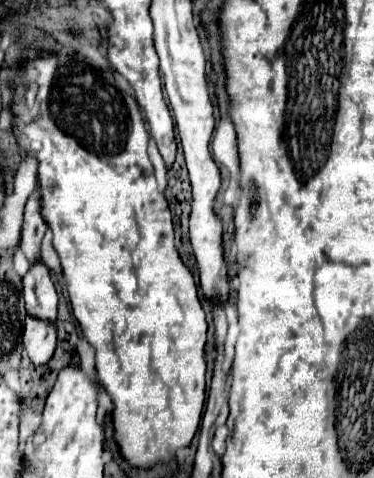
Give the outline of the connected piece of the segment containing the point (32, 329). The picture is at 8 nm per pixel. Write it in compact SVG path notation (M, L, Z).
M27 317L25 331L23 331L23 347L35 367L49 363L55 353L57 331L53 325L45 325L43 321L33 321Z

